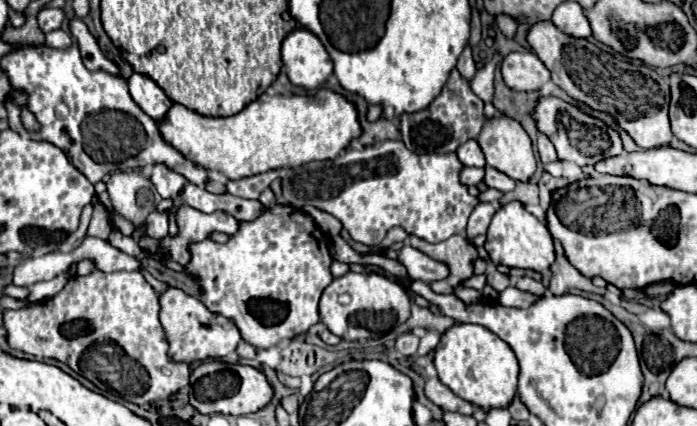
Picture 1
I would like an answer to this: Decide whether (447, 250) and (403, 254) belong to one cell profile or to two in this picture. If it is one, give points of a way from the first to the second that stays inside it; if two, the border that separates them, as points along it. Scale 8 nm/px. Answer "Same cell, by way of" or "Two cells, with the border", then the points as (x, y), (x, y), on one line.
Two cells, with the border (408, 240), (414, 249), (425, 253), (429, 258), (444, 263), (448, 267), (449, 273), (445, 279), (432, 281), (430, 284)

